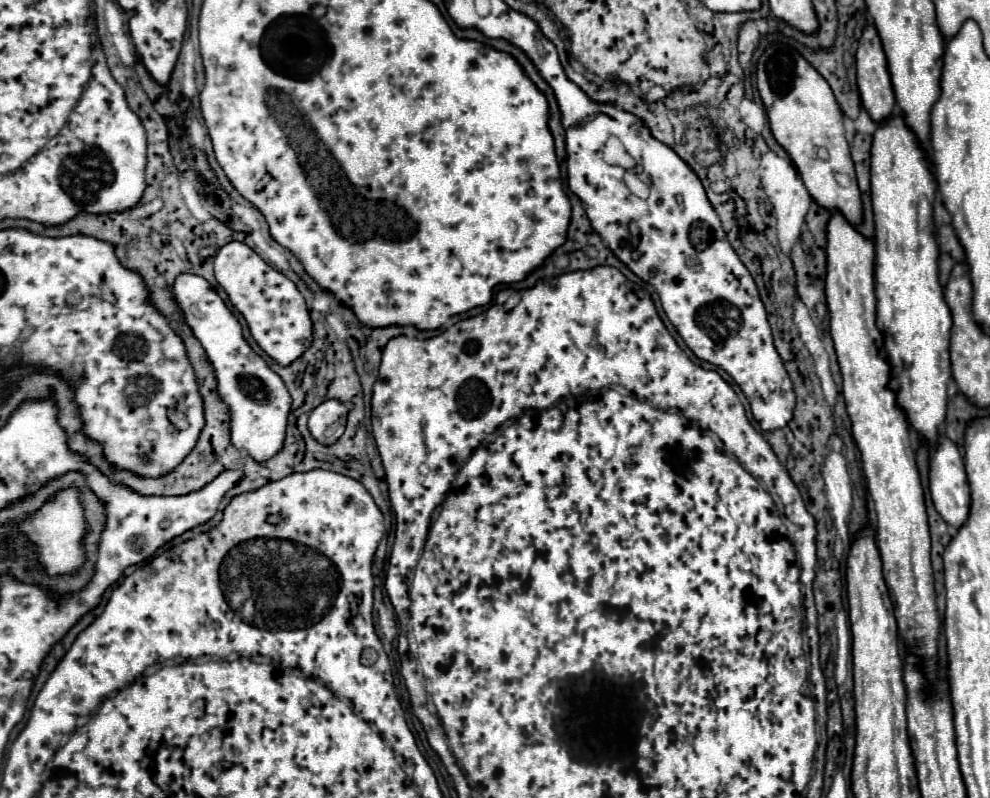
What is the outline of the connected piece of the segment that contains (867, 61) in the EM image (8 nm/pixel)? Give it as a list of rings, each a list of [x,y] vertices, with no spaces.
[[[873,26],[863,30],[857,48],[857,88],[861,104],[873,122],[881,124],[893,114],[895,96],[891,90],[891,76],[879,34]]]

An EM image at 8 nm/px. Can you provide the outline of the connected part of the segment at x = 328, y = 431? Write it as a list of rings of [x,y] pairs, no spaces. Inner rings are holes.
[[[327,400],[321,406],[317,406],[309,418],[309,430],[313,438],[323,444],[335,442],[335,438],[343,434],[347,410],[349,410],[347,404],[337,402],[337,400]]]

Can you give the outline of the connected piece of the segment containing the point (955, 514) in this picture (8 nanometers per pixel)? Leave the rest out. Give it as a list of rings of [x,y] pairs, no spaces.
[[[943,438],[931,458],[931,470],[929,470],[929,480],[931,480],[931,496],[933,496],[933,504],[937,508],[937,512],[941,514],[941,518],[953,526],[953,528],[961,528],[969,516],[969,484],[967,484],[967,474],[965,474],[965,464],[963,458],[957,450],[957,446],[949,440]]]

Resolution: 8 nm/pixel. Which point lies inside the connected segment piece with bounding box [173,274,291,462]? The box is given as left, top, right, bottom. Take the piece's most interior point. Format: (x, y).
(259, 402)

